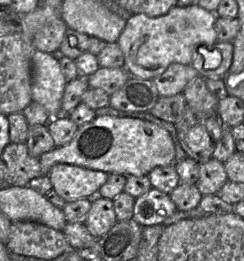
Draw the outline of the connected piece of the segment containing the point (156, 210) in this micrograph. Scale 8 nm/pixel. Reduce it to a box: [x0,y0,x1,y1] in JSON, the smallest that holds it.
[132,188,176,226]

